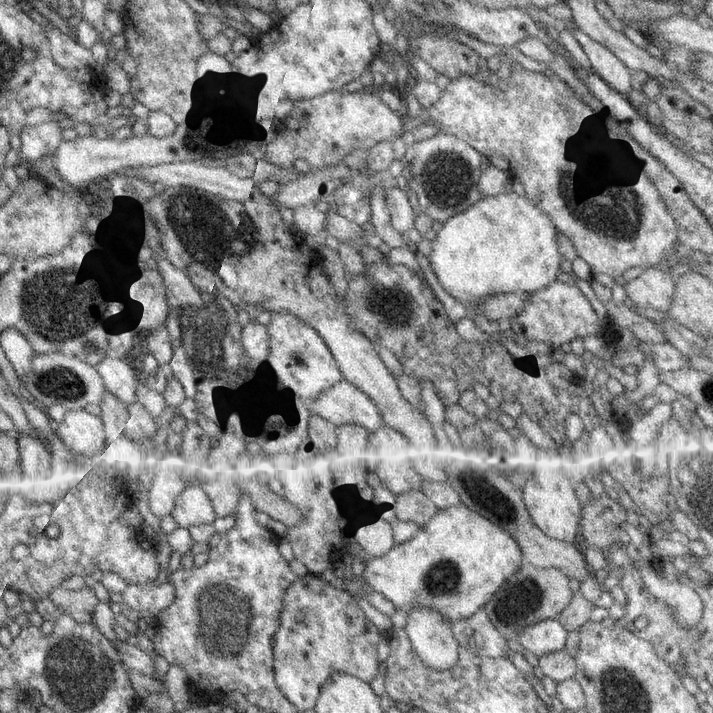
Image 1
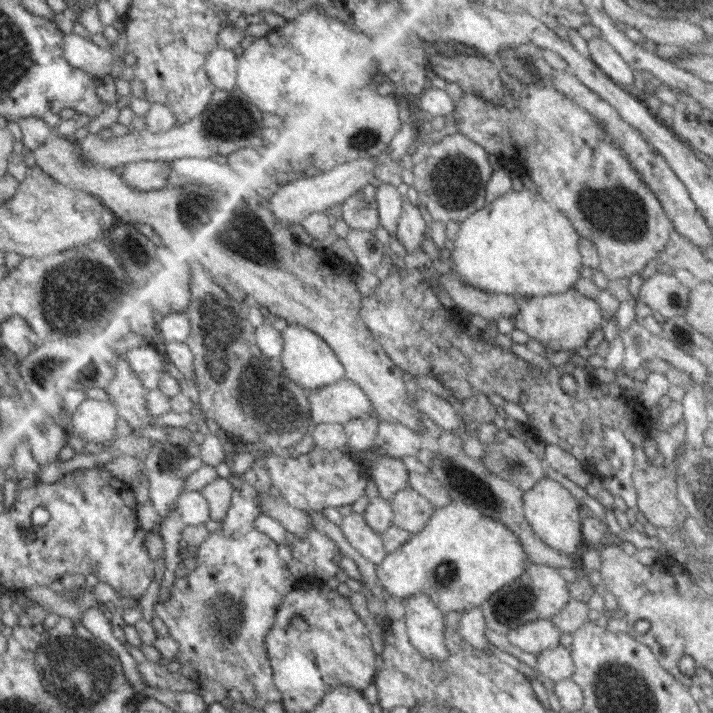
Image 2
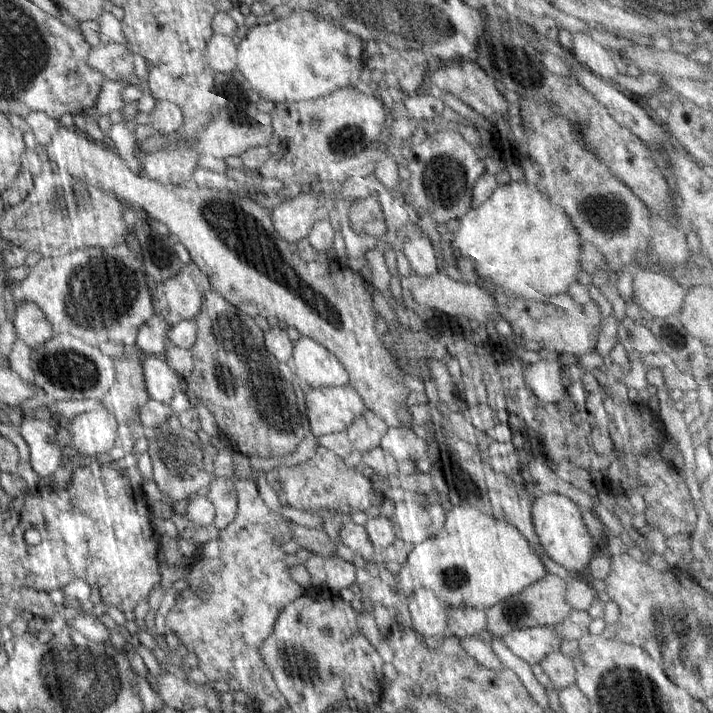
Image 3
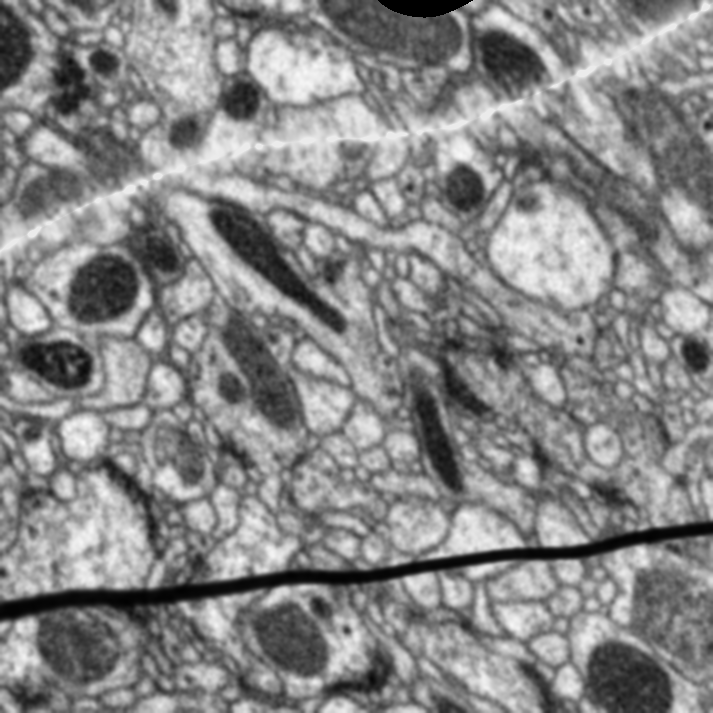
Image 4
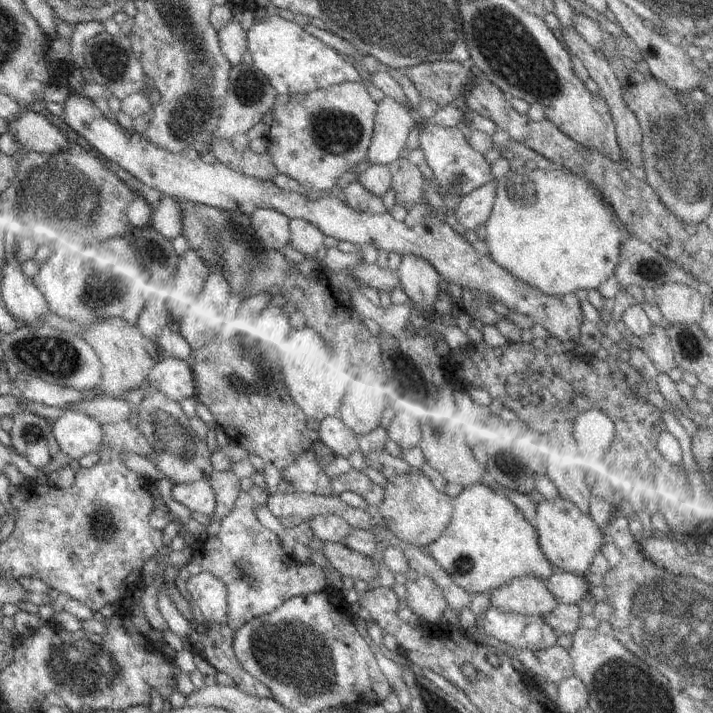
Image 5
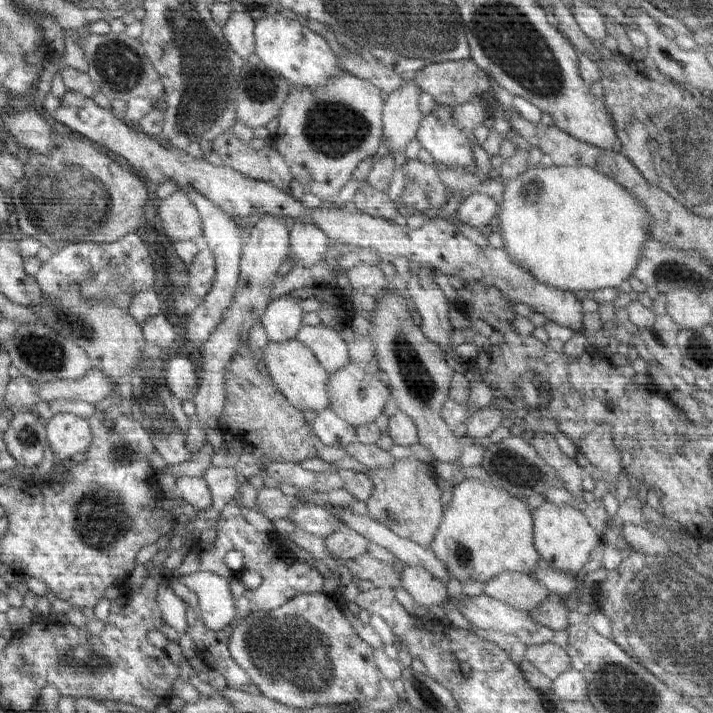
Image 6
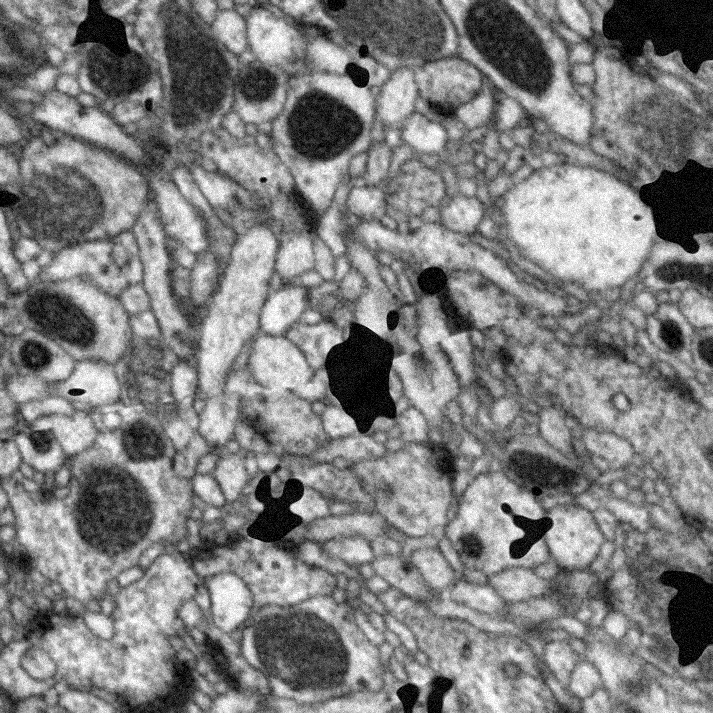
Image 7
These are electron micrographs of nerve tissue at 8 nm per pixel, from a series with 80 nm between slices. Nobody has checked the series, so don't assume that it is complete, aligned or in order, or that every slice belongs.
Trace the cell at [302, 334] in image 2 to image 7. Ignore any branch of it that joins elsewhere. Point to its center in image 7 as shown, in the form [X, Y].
[323, 344]

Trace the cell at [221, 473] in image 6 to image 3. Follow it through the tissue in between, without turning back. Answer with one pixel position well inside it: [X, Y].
[221, 494]

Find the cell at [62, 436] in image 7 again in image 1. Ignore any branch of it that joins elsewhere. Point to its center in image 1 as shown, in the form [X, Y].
[81, 431]

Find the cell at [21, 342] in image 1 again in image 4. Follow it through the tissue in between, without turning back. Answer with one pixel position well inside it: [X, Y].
[25, 313]

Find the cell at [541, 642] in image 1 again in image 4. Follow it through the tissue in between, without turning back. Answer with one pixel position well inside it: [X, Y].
[519, 621]

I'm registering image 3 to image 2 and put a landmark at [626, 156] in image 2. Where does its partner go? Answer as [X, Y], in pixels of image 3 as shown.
[612, 156]

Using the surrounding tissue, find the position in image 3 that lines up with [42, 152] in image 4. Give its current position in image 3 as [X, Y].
[56, 151]

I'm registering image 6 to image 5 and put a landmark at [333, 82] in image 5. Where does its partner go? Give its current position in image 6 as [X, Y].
[338, 84]

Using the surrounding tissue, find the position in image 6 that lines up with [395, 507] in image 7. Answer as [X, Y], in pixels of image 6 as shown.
[386, 509]

